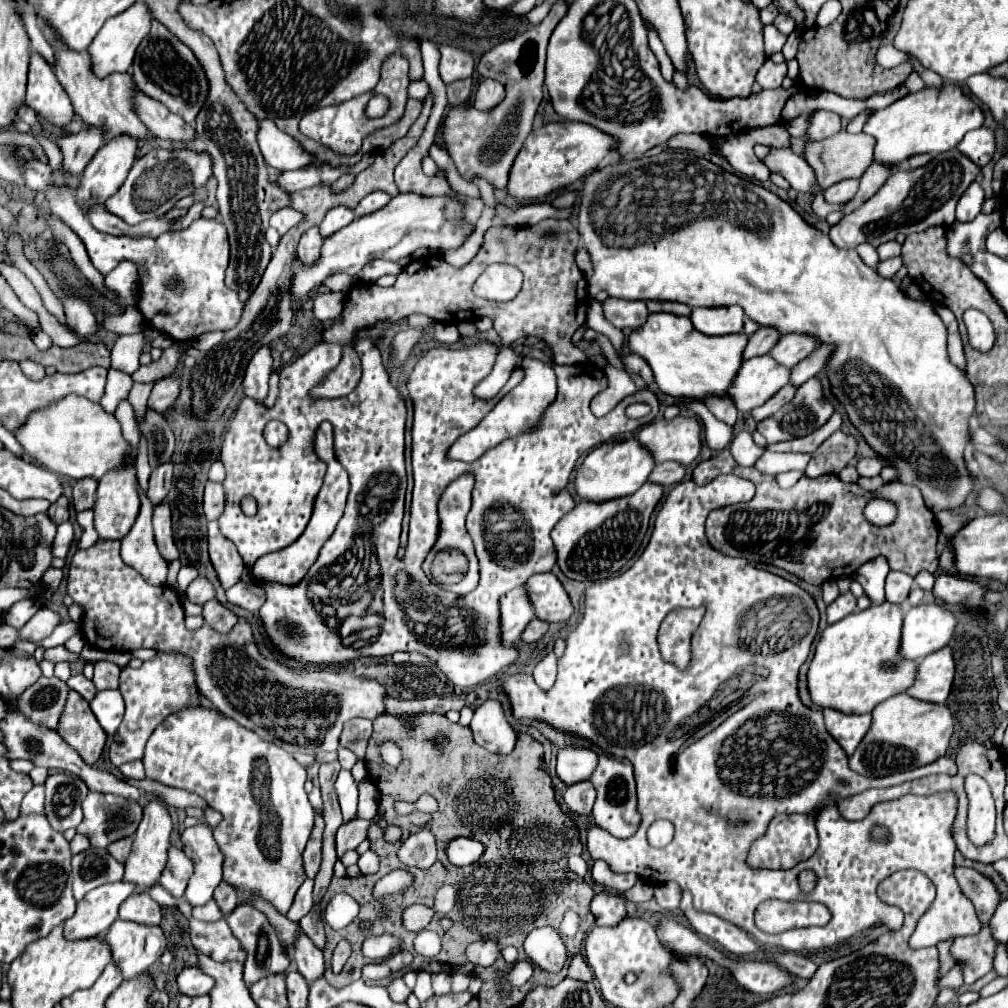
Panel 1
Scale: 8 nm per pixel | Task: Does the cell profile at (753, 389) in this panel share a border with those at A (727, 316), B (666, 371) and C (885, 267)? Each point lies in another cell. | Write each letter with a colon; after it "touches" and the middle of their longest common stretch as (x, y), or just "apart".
A: apart
B: touches (733, 377)
C: apart

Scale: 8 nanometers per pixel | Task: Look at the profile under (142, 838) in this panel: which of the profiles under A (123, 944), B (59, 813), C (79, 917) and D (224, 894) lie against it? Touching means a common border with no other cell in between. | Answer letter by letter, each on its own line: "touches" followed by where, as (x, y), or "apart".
A: apart
B: apart
C: touches (130, 882)
D: apart

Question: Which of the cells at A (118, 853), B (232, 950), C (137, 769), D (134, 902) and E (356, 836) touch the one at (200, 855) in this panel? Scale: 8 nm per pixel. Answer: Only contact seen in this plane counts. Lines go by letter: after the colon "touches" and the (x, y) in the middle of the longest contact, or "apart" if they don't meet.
A: apart
B: touches (188, 902)
C: apart
D: apart
E: apart

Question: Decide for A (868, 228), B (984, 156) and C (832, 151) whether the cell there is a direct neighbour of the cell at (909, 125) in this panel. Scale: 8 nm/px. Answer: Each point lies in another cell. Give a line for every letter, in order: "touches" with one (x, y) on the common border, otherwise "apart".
A: touches (944, 151)
B: touches (966, 133)
C: touches (873, 143)

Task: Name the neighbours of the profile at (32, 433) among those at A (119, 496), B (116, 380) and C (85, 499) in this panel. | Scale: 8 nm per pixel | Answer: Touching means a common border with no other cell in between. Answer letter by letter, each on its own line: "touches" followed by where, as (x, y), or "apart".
A: touches (114, 468)
B: touches (105, 409)
C: touches (85, 477)

